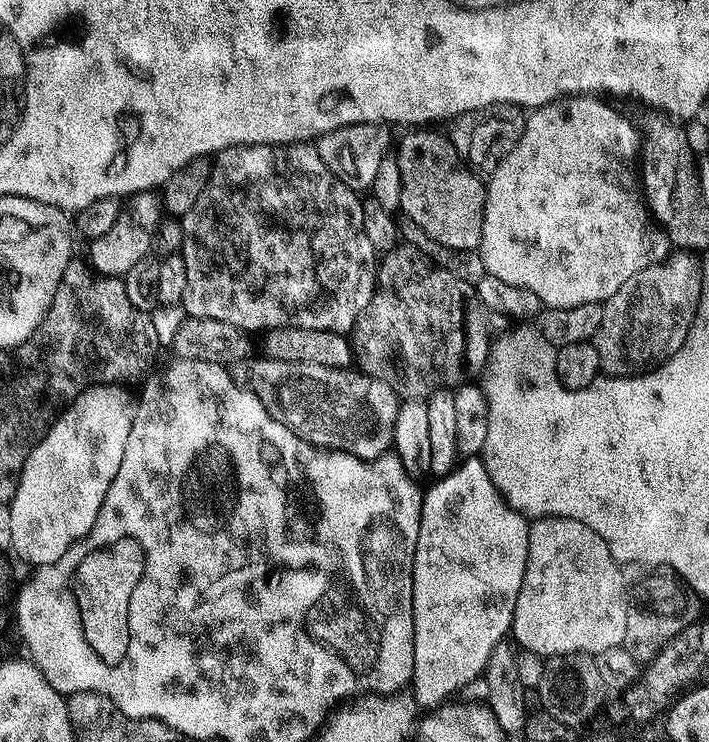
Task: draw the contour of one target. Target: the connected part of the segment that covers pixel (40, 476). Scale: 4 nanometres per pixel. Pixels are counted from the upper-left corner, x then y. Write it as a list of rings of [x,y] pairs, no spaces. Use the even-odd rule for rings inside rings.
[[[95,384],[88,388],[61,412],[46,438],[30,450],[22,478],[11,493],[8,513],[11,551],[16,551],[31,566],[58,562],[58,558],[94,526],[94,518],[98,518],[98,510],[102,510],[102,498],[106,498],[106,490],[110,490],[110,482],[114,482],[114,474],[118,474],[118,466],[122,466],[122,454],[126,454],[126,437],[130,435],[136,413],[133,393],[131,396],[128,392],[131,391],[127,387],[118,384]]]

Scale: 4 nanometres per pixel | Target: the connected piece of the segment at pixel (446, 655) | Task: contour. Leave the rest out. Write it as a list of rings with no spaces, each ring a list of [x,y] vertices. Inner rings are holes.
[[[464,458],[448,476],[439,477],[424,492],[414,554],[414,670],[411,691],[420,706],[447,701],[456,691],[481,679],[494,646],[512,629],[514,606],[526,572],[529,521],[502,498],[483,459]]]

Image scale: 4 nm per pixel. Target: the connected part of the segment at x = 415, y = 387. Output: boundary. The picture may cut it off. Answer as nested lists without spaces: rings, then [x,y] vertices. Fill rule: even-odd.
[[[432,270],[429,271],[426,277],[427,284],[428,296],[404,296],[408,294],[400,290],[378,290],[372,295],[370,302],[366,302],[366,310],[362,310],[362,314],[357,318],[356,325],[352,327],[350,333],[355,367],[368,376],[378,378],[378,382],[386,382],[386,386],[394,389],[401,401],[427,401],[428,396],[434,394],[434,390],[438,390],[439,388],[455,389],[460,384],[456,376],[459,376],[462,380],[465,379],[465,376],[460,372],[460,296],[456,296],[456,278],[454,278],[454,274],[450,274],[449,272]]]

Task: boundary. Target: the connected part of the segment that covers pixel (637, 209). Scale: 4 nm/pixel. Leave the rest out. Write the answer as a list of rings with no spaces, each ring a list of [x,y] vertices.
[[[573,94],[552,100],[540,108],[533,108],[524,117],[524,129],[518,142],[502,158],[502,162],[487,177],[484,193],[484,221],[482,222],[482,242],[479,246],[480,257],[484,263],[484,271],[494,278],[502,278],[502,282],[510,282],[510,286],[526,286],[533,294],[538,294],[541,305],[550,308],[569,308],[583,304],[598,304],[609,300],[634,274],[646,270],[646,266],[656,264],[669,255],[668,235],[659,224],[655,223],[649,213],[648,205],[642,195],[641,185],[637,177],[628,169],[628,163],[638,156],[638,132],[628,125],[627,120],[614,108],[603,104],[590,94]]]

